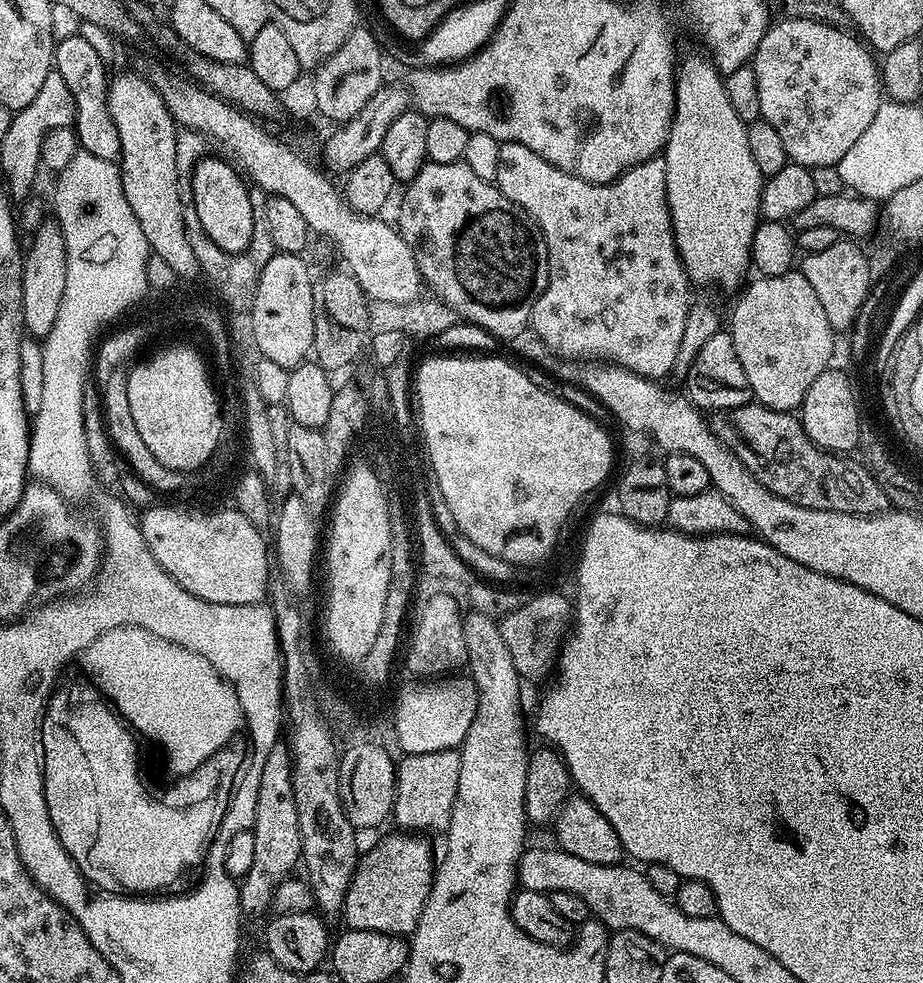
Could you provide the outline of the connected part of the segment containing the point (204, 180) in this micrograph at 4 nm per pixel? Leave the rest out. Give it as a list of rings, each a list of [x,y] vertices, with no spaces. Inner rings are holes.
[[[209,154],[198,161],[192,175],[190,208],[191,211],[193,208],[192,212],[198,222],[202,222],[202,230],[210,234],[210,242],[214,242],[214,246],[222,246],[222,250],[227,252],[245,252],[254,234],[252,194],[245,177],[229,164],[219,160],[215,154]]]

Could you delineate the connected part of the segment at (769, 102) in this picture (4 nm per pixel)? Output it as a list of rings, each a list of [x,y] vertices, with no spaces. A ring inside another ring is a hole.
[[[806,17],[781,19],[769,27],[750,61],[758,78],[760,115],[778,130],[791,163],[811,169],[837,165],[878,112],[882,76],[877,61],[843,27]]]

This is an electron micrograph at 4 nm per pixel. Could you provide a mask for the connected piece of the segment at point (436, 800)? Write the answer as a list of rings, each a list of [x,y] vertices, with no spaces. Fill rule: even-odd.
[[[447,748],[430,754],[405,755],[403,759],[396,764],[396,797],[391,814],[395,827],[416,834],[447,833],[458,794],[458,770],[462,770],[459,751]]]

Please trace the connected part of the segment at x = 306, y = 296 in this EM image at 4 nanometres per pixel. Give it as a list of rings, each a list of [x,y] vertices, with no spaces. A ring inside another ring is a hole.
[[[277,252],[266,262],[266,270],[258,278],[256,293],[252,295],[252,311],[250,313],[250,331],[254,334],[257,353],[270,362],[278,362],[278,366],[286,369],[297,368],[305,363],[312,352],[314,342],[314,276],[308,273],[304,265],[303,255],[295,256],[289,252]]]

